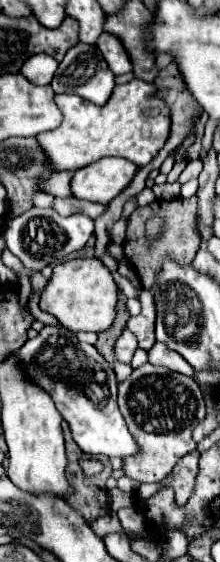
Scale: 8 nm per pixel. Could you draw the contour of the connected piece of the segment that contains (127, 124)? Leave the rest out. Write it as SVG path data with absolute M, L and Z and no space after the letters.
M138 77L124 85L116 85L112 97L102 107L78 95L56 95L54 101L64 113L64 119L58 129L44 131L36 139L44 153L48 153L48 161L56 171L76 171L112 155L144 167L156 157L170 135L170 107L158 97L154 83L146 83Z

